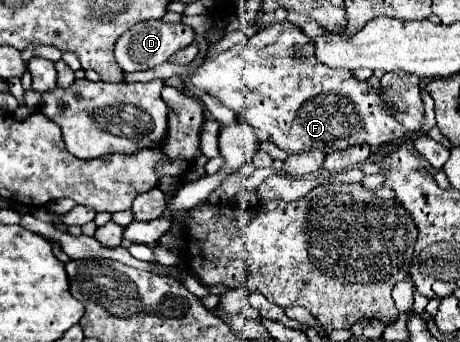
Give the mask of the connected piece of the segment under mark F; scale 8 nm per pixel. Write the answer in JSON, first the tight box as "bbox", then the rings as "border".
{"bbox":[191,20,407,154],"border":[[[287,20],[275,22],[259,30],[247,42],[237,44],[215,58],[199,62],[191,76],[191,84],[233,108],[249,126],[265,130],[271,136],[271,142],[287,154],[299,154],[305,150],[321,150],[331,154],[361,142],[369,146],[381,146],[405,136],[407,130],[395,122],[389,110],[381,104],[379,90],[371,88],[367,82],[359,82],[349,70],[337,70],[319,64],[315,60],[314,49],[313,39],[305,36],[297,26],[289,24]]]}

